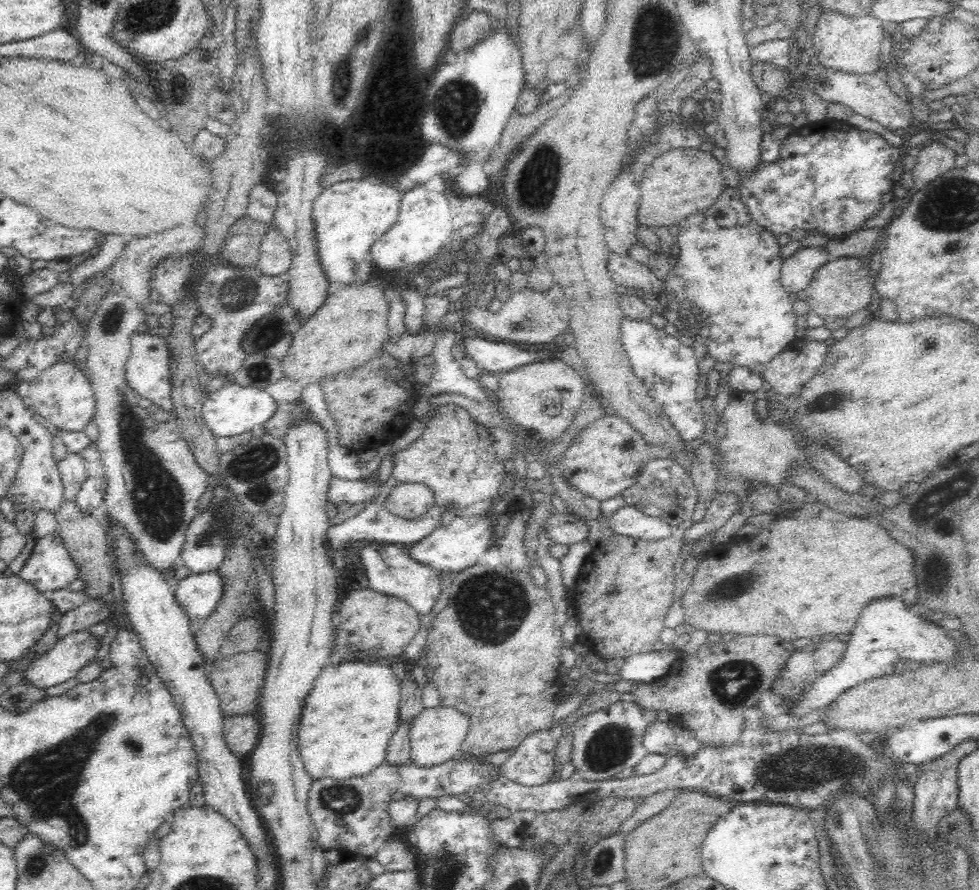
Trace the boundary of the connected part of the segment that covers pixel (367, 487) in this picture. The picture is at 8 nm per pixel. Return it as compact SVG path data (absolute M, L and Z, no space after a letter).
M332 477L327 490L327 502L339 505L341 502L358 504L369 501L376 494L379 494L381 485L378 480L371 479L366 481L344 480Z

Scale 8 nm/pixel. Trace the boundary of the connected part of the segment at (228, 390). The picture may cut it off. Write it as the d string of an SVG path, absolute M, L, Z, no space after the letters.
M235 382L227 383L220 390L210 393L206 397L201 418L216 438L219 436L236 436L236 434L253 431L264 426L265 422L270 420L274 414L278 404L265 389L238 386Z

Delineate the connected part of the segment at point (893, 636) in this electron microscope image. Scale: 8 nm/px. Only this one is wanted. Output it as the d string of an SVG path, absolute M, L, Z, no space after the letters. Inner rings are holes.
M887 596L868 604L847 637L847 649L843 657L829 671L819 675L814 683L804 691L798 704L792 708L790 716L805 716L808 712L829 705L845 690L862 682L895 674L898 661L914 660L914 663L950 662L958 658L955 640L948 637L947 630L925 620L924 615L912 613L898 596Z

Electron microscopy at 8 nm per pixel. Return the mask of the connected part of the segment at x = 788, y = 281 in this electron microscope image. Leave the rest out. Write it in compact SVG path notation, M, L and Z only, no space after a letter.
M800 247L793 255L783 260L782 286L791 294L805 290L814 273L828 261L830 257L824 247Z

